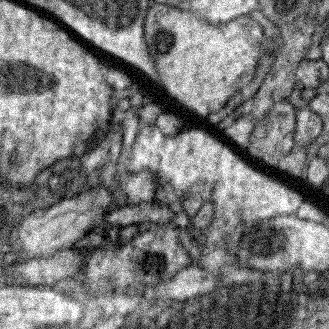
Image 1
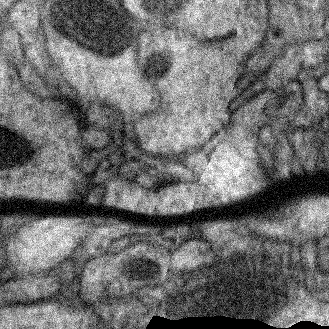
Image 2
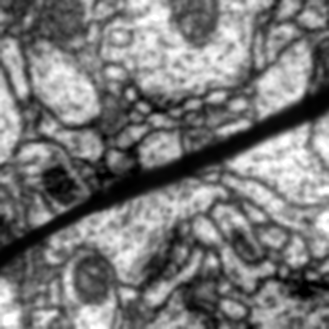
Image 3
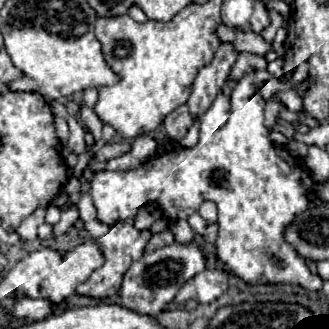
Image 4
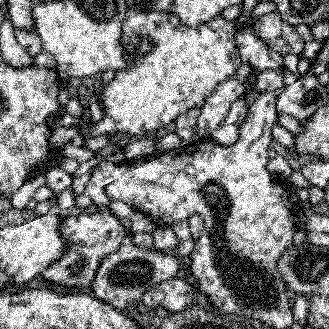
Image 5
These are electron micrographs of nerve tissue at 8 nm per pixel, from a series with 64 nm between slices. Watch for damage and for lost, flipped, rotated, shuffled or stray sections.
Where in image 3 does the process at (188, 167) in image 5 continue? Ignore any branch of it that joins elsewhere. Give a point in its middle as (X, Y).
(134, 223)

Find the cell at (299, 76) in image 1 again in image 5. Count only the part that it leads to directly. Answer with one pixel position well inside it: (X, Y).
(256, 53)

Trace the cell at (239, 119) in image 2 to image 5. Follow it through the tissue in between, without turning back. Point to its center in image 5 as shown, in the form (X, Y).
(303, 98)

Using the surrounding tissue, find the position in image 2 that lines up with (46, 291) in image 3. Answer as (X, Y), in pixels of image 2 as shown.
(289, 263)

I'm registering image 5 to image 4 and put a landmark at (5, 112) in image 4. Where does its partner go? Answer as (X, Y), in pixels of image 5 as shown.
(21, 79)

